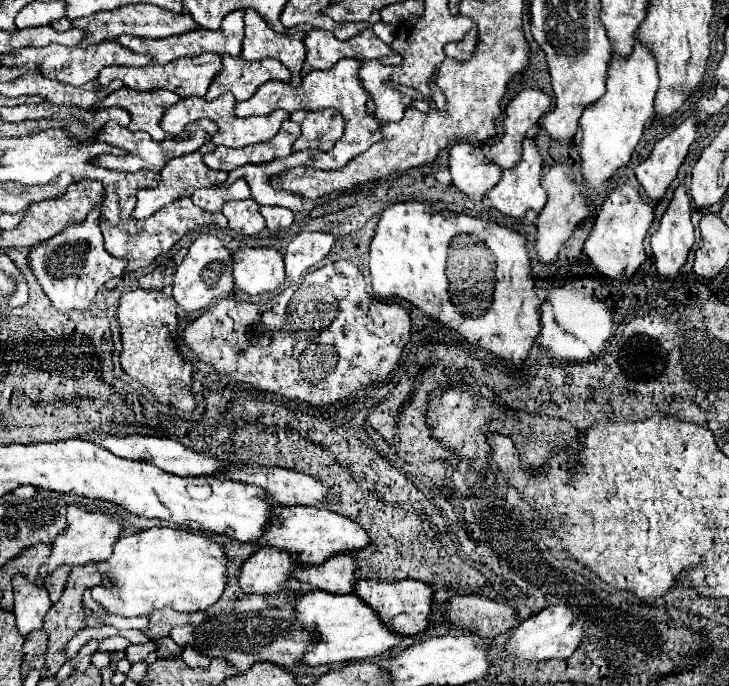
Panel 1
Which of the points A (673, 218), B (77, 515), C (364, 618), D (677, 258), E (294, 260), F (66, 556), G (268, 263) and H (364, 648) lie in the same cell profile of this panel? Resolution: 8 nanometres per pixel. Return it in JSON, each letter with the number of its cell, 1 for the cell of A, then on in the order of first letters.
{"A":1,"B":2,"C":3,"D":1,"E":4,"F":2,"G":5,"H":3}

